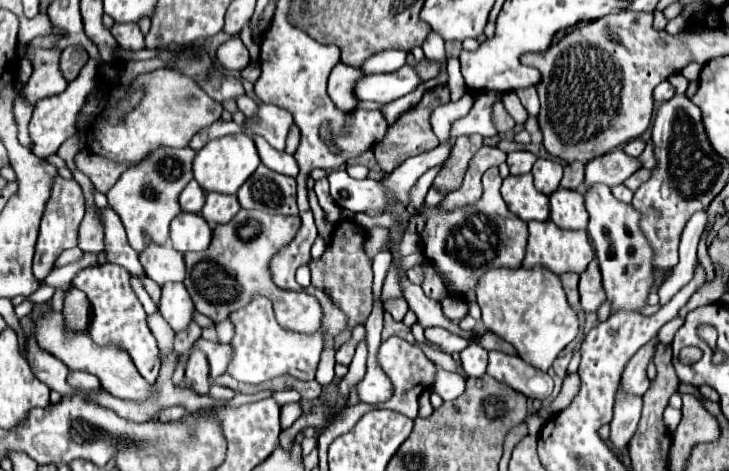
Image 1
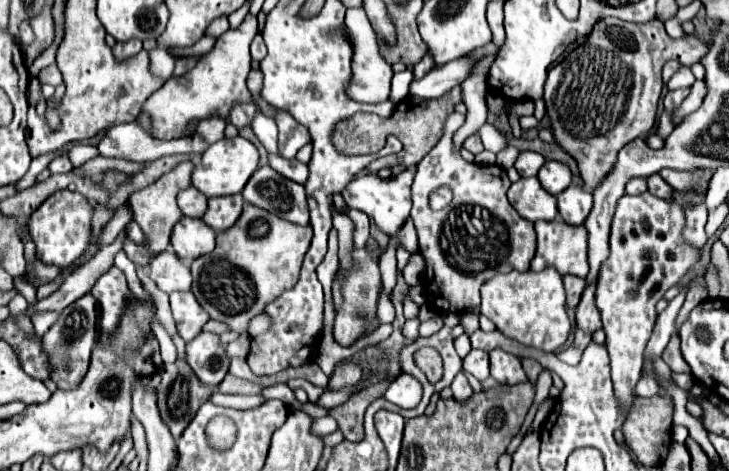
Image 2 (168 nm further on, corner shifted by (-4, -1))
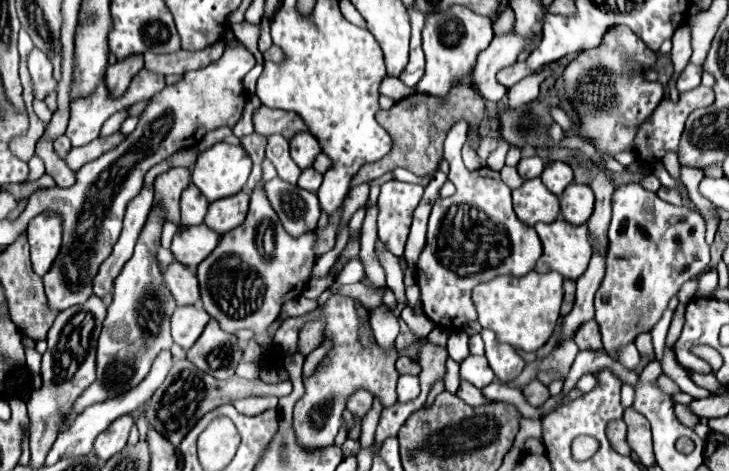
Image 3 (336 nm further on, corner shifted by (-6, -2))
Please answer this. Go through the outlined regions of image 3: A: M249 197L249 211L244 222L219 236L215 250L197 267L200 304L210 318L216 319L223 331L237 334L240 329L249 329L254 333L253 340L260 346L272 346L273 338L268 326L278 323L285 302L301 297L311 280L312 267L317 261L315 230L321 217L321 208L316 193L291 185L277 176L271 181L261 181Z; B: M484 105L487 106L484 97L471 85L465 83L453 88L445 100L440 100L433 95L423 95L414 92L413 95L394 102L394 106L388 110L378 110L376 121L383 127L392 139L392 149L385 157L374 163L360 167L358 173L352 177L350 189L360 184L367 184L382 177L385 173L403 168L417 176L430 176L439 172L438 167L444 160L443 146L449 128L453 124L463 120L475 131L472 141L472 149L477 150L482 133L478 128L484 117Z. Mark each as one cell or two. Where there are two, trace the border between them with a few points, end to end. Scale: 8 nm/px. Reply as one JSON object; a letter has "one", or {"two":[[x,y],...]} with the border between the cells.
{"A":{"two":[[261,183],[271,208],[289,234],[295,237],[304,232],[314,232]]},"B":"one"}

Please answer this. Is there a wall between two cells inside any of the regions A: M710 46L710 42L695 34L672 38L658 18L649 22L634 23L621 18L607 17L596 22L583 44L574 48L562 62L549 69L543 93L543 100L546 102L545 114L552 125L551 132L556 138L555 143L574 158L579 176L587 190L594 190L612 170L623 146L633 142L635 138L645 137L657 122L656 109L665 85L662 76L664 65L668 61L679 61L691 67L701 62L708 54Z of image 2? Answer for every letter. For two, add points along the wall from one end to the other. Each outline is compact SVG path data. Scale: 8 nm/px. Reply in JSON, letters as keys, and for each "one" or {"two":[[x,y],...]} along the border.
{"A":"one"}

